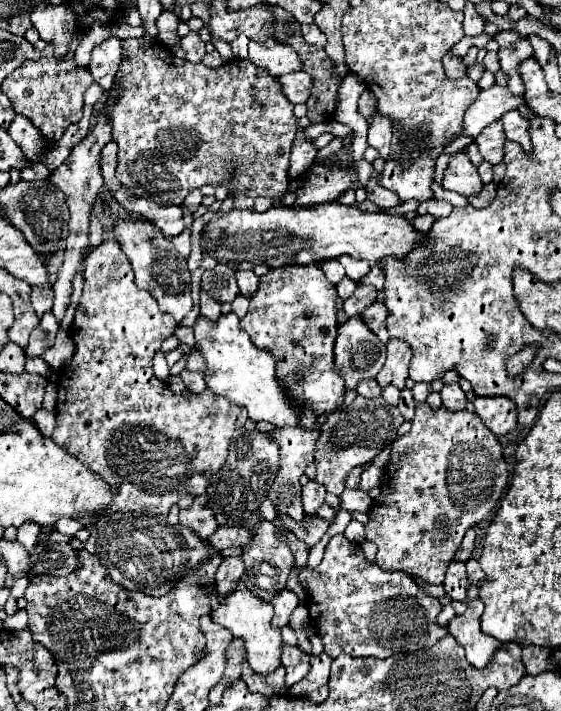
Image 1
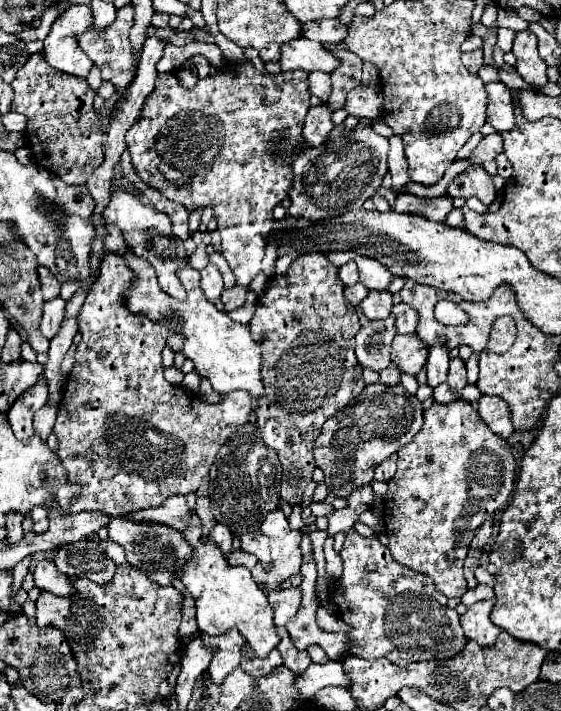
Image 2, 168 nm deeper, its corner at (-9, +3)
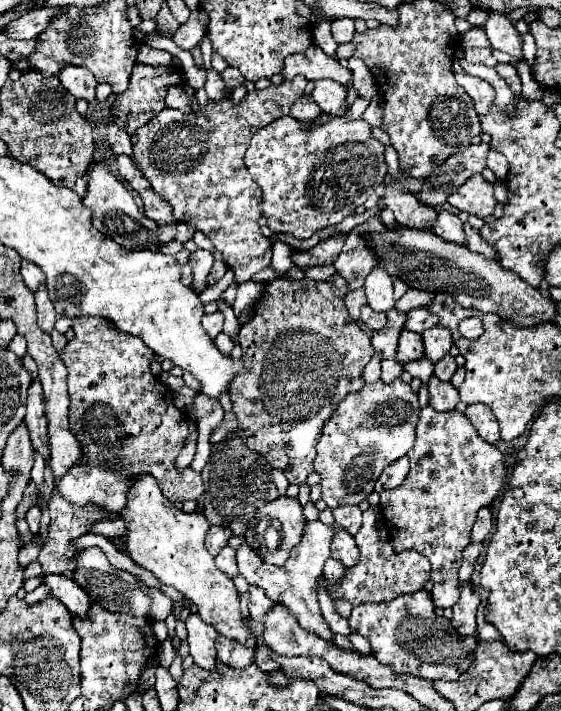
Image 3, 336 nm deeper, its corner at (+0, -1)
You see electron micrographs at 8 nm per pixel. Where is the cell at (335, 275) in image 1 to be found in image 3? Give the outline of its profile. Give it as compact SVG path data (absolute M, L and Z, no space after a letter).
M379 217L369 219L363 225L357 225L345 239L345 245L339 253L339 257L335 259L333 267L337 269L337 273L347 281L347 289L361 289L363 281L367 277L367 273L377 265L377 259L373 257L373 253L369 251L367 243L365 243L365 235L371 231L383 231L385 225L381 223Z

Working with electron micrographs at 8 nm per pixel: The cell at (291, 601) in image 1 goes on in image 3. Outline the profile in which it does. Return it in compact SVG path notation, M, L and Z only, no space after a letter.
M255 585L249 587L249 613L251 613L251 619L253 621L259 621L259 623L265 623L265 615L275 607L275 603L261 591L257 589Z

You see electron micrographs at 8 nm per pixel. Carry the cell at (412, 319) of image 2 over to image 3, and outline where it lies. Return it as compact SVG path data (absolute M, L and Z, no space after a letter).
M411 309L407 311L407 321L405 321L405 329L423 333L425 329L433 327L437 323L437 317L433 313L429 313L427 309Z

